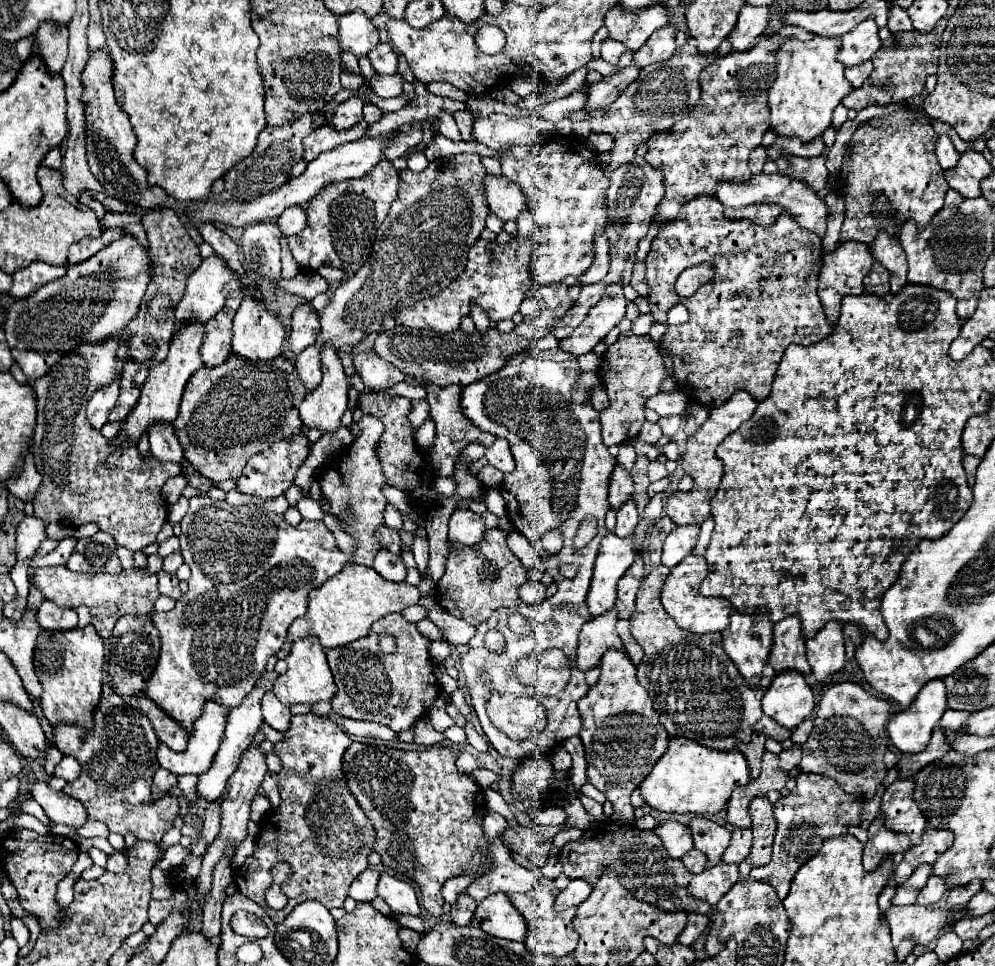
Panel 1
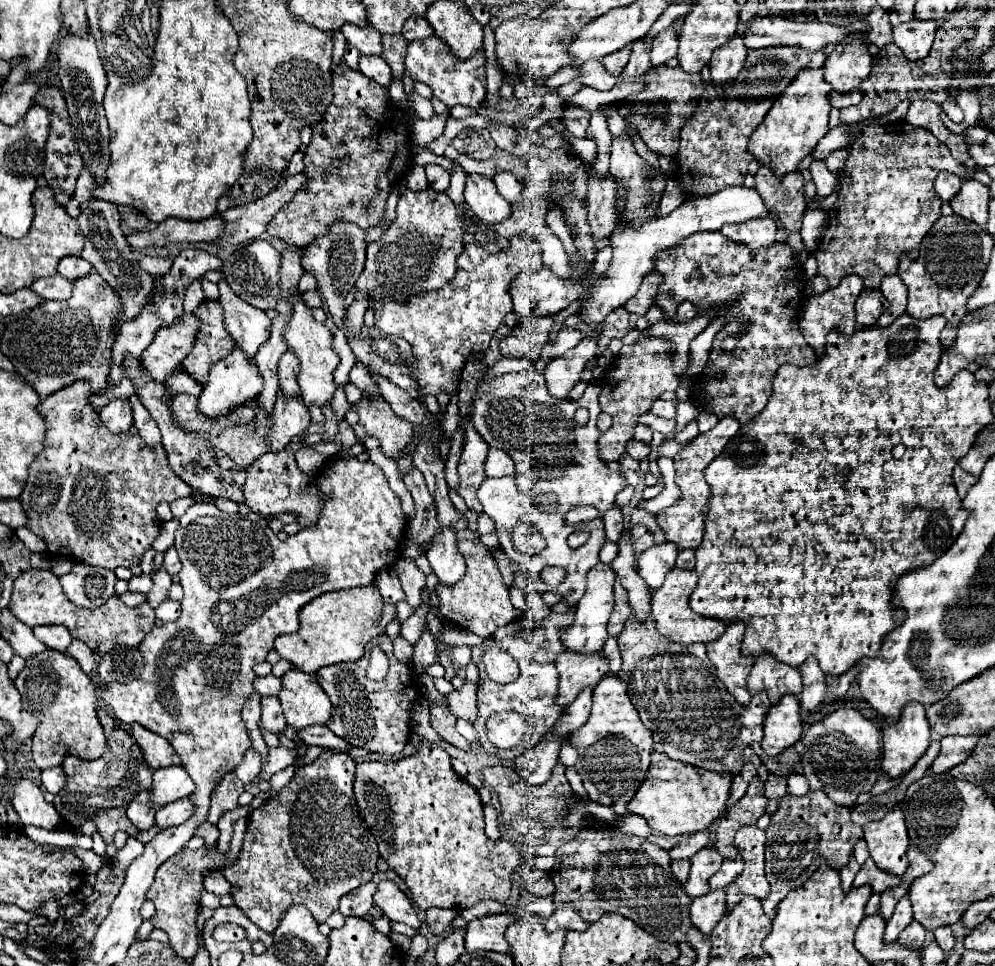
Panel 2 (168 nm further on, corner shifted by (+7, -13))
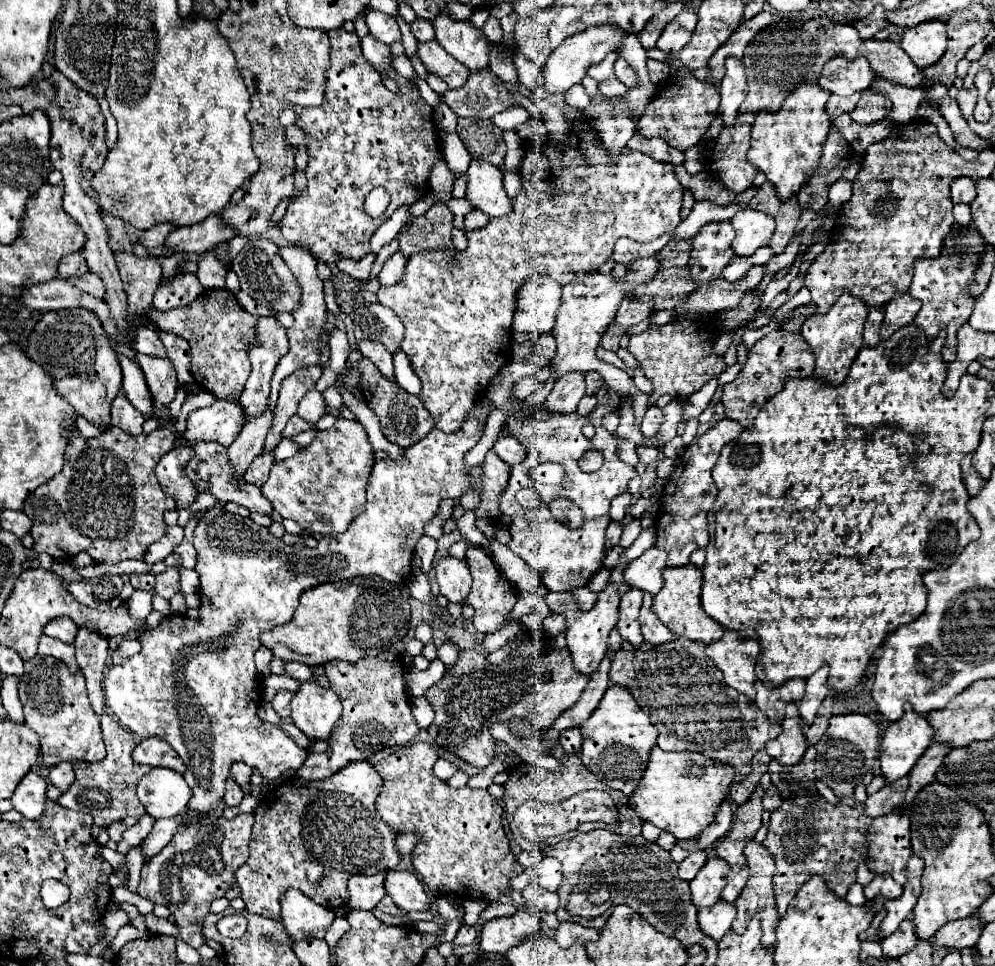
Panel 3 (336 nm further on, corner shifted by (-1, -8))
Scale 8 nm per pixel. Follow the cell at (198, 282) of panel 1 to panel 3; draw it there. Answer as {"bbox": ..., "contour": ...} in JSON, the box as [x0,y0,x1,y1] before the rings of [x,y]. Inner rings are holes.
{"bbox":[136,354,178,410],"contour":[[[136,354],[136,362],[146,376],[146,384],[152,394],[154,408],[156,410],[166,408],[174,400],[176,386],[178,386],[174,366],[170,364],[168,358],[146,356],[146,354]]]}

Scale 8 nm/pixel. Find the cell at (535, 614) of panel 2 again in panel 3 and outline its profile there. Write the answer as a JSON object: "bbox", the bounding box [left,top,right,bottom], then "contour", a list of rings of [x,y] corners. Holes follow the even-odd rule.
{"bbox":[546,584,620,676],"contour":[[[608,584],[608,586],[598,594],[598,602],[596,602],[596,606],[594,606],[590,612],[581,611],[579,609],[570,590],[564,590],[564,592],[548,592],[546,602],[548,602],[548,606],[550,606],[554,612],[558,612],[558,614],[568,618],[566,640],[568,640],[568,650],[570,650],[574,668],[576,668],[576,672],[590,676],[590,674],[598,668],[600,660],[606,656],[606,652],[608,652],[608,634],[610,634],[610,630],[612,630],[612,628],[616,626],[616,622],[618,622],[620,596],[618,596],[616,586]]]}

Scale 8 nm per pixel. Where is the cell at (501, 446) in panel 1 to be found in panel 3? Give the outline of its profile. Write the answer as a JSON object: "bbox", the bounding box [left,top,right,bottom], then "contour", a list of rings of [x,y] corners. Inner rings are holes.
{"bbox":[494,436,528,466],"contour":[[[514,436],[498,438],[496,444],[494,444],[494,450],[496,450],[496,454],[498,454],[504,462],[508,462],[510,466],[522,462],[522,460],[526,458],[526,454],[528,454],[528,448],[526,448],[518,438],[514,438]]]}

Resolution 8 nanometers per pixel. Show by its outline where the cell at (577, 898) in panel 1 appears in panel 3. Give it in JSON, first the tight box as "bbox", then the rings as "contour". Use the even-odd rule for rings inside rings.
{"bbox":[554,922,600,948],"contour":[[[562,922],[560,928],[556,930],[554,940],[556,940],[560,946],[568,948],[568,946],[572,946],[572,944],[576,944],[576,942],[578,942],[578,944],[596,942],[598,936],[600,936],[600,934],[598,934],[596,930],[592,930],[592,928],[584,928],[584,926],[580,926],[580,924],[576,924],[576,922]]]}

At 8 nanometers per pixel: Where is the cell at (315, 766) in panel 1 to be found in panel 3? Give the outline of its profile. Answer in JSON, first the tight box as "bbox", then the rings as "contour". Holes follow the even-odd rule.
{"bbox":[236,762,402,920],"contour":[[[352,762],[328,780],[296,780],[294,784],[288,780],[286,784],[274,786],[266,796],[262,796],[260,806],[254,812],[256,820],[250,840],[250,858],[236,872],[246,910],[264,918],[280,920],[280,896],[288,888],[298,888],[316,904],[334,910],[348,904],[350,894],[346,892],[346,882],[352,874],[376,874],[394,870],[402,856],[396,848],[396,830],[392,830],[376,812],[376,798],[380,790],[382,778],[374,766],[370,762]]]}

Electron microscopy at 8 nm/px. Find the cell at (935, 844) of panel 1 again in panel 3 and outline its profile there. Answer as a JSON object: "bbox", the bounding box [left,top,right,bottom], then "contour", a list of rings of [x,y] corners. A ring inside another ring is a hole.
{"bbox":[878,856,924,938],"contour":[[[910,856],[908,860],[908,882],[904,886],[904,894],[898,900],[888,900],[886,906],[886,918],[882,920],[882,926],[878,930],[878,938],[886,938],[888,934],[892,934],[900,922],[904,918],[908,918],[908,914],[912,912],[914,904],[918,902],[920,896],[920,876],[922,876],[922,868],[924,868],[924,860],[920,860],[918,856]]]}

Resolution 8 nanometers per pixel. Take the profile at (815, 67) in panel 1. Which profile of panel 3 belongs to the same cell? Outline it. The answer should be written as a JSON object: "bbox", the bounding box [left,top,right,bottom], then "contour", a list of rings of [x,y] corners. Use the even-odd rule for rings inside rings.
{"bbox":[748,84,832,202],"contour":[[[802,84],[798,90],[788,94],[778,112],[758,112],[752,124],[752,146],[748,150],[748,160],[776,188],[776,196],[782,202],[796,196],[818,168],[822,146],[832,124],[824,108],[828,98],[828,92],[818,84]]]}

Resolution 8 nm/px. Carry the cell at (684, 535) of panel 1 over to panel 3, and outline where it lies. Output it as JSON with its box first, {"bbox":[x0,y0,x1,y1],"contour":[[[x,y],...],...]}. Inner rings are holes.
{"bbox":[624,546,666,596],"contour":[[[652,546],[640,558],[636,558],[624,568],[624,582],[630,588],[640,588],[656,596],[664,586],[664,580],[662,580],[664,566],[666,566],[666,552]]]}

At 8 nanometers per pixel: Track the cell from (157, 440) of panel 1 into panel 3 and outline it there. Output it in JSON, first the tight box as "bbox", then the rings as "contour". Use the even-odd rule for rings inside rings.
{"bbox":[118,354,154,418],"contour":[[[118,354],[118,362],[120,362],[120,368],[122,368],[122,388],[124,388],[124,396],[130,400],[130,404],[136,410],[140,410],[148,418],[154,416],[152,398],[150,398],[148,386],[144,382],[144,374],[140,372],[140,366],[134,360],[124,358],[124,354]]]}

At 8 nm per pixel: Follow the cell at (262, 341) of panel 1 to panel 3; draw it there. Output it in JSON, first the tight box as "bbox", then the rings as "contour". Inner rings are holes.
{"bbox":[184,400,244,446],"contour":[[[216,400],[208,408],[194,410],[186,420],[184,440],[188,444],[196,442],[218,442],[230,446],[244,426],[244,414],[240,402],[236,400]]]}

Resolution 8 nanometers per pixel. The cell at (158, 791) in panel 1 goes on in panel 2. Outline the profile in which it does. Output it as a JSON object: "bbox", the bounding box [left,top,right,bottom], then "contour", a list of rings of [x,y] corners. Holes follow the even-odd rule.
{"bbox":[126,791,160,831],"contour":[[[140,791],[140,795],[128,805],[126,815],[128,815],[128,819],[130,819],[140,831],[146,831],[146,829],[154,827],[154,823],[156,823],[154,815],[156,815],[158,809],[160,809],[160,807],[152,807],[152,795],[148,795],[148,791]]]}

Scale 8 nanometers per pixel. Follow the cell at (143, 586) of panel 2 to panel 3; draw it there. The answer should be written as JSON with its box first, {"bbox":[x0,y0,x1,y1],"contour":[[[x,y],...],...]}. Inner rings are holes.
{"bbox":[126,590,154,618],"contour":[[[134,590],[132,598],[126,600],[128,612],[132,618],[146,618],[152,612],[152,596],[154,592],[144,592],[144,590]]]}

